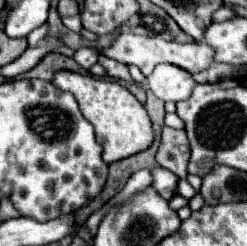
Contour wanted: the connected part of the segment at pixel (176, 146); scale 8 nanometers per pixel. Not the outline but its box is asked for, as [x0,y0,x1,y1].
[156,126,190,178]

